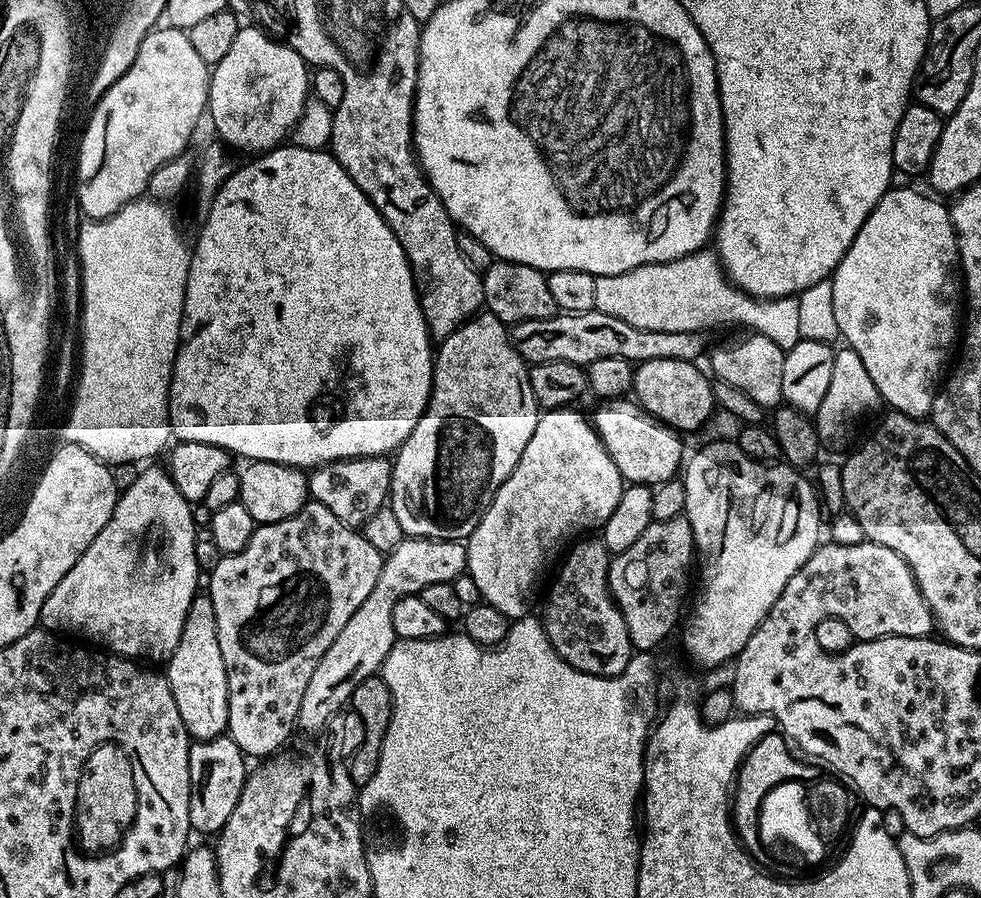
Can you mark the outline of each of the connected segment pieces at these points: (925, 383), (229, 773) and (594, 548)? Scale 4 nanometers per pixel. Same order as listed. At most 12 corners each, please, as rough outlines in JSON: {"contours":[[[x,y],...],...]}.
{"contours":[[[889,187],[830,281],[881,401],[931,413],[962,328],[949,205]],[[225,734],[189,747],[192,832],[218,834],[250,771]],[[608,547],[567,549],[544,600],[574,670],[620,676],[632,639],[608,590]]]}

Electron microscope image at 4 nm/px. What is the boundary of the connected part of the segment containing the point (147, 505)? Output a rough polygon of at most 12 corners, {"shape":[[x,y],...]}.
{"shape":[[163,467],[39,623],[164,662],[198,595],[193,505]]}

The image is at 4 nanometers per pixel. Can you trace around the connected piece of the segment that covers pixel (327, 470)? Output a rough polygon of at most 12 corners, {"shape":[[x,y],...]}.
{"shape":[[393,461],[311,469],[308,495],[347,528],[389,503]]}

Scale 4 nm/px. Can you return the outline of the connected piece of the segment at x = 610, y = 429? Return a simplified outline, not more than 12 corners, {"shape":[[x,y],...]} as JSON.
{"shape":[[639,403],[591,413],[625,482],[651,486],[681,471],[675,427]]}

